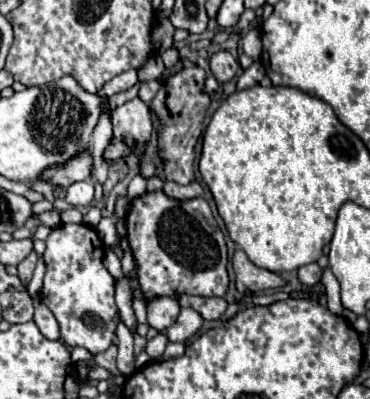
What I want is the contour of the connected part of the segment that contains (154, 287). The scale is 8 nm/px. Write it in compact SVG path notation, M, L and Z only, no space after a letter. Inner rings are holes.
M146 191L130 203L124 225L136 261L138 287L146 303L160 297L226 295L230 283L226 271L226 243L216 219L212 217L210 205L202 197L176 201L166 197L164 191Z

